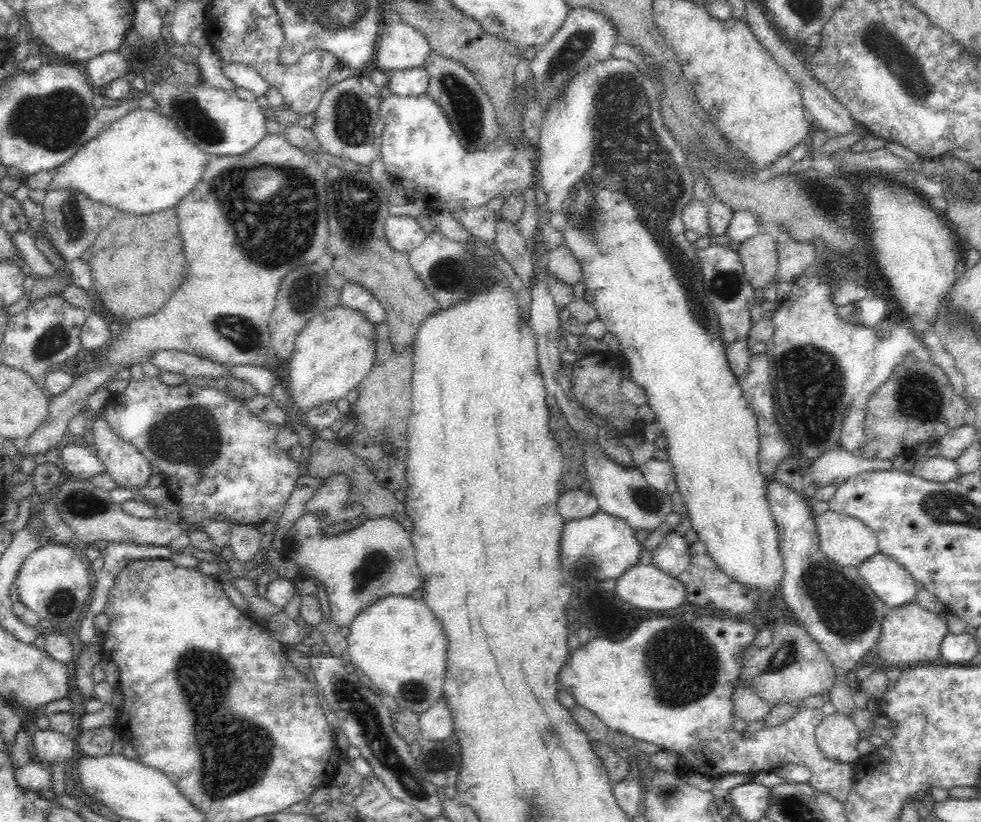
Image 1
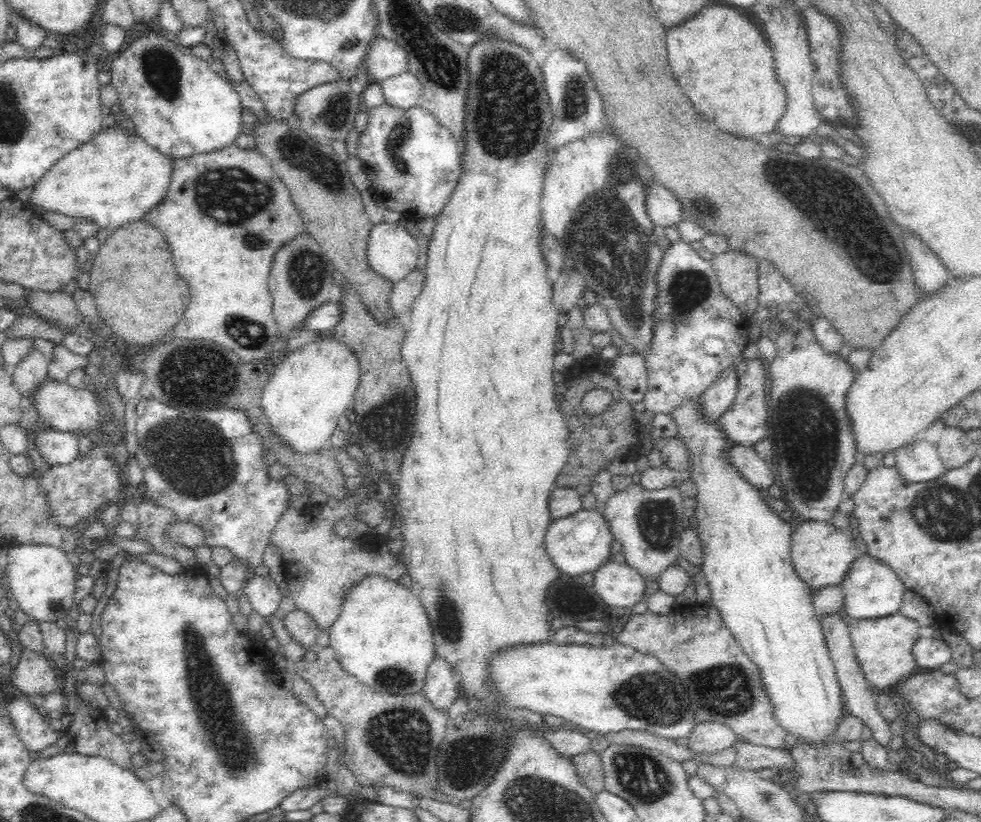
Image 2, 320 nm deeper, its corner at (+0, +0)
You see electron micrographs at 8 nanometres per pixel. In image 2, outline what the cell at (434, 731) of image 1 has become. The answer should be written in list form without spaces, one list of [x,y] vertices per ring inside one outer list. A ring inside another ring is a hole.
[[[439,656],[428,664],[423,694],[430,705],[442,713],[448,713],[451,705],[462,699],[455,673]]]

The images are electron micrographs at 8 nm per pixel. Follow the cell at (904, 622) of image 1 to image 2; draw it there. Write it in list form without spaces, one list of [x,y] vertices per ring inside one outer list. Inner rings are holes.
[[[898,611],[880,618],[851,620],[848,625],[852,646],[860,668],[868,683],[876,691],[893,691],[896,684],[905,677],[920,671],[914,656],[915,644],[921,638],[918,621],[908,618]]]

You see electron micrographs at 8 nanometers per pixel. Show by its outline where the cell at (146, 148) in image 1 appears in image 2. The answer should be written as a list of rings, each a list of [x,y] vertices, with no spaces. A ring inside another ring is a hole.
[[[118,122],[103,128],[92,140],[54,163],[34,185],[28,203],[72,218],[88,218],[101,228],[140,221],[166,196],[174,174],[172,155],[166,155]]]

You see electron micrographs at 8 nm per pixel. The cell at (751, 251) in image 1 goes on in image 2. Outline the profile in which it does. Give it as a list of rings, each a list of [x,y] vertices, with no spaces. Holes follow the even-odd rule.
[[[727,251],[714,255],[710,260],[720,280],[723,294],[736,303],[736,306],[745,315],[753,315],[758,308],[758,296],[760,295],[759,284],[760,260],[746,252]]]

